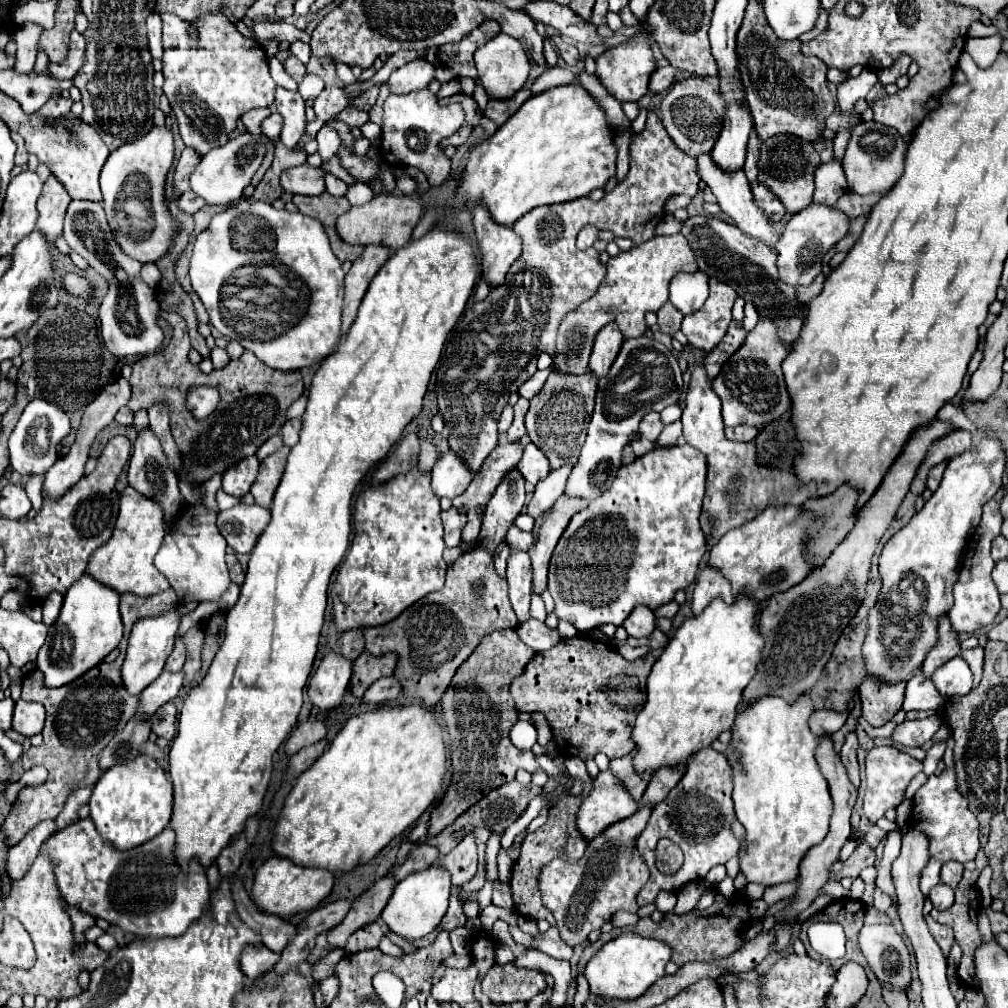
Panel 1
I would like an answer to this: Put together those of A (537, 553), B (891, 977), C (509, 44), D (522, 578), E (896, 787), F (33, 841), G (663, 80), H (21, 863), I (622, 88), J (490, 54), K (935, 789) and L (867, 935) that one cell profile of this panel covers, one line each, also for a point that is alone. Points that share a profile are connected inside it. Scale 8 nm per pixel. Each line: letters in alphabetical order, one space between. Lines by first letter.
A
B L
C J
D
E
F H
G
I
K

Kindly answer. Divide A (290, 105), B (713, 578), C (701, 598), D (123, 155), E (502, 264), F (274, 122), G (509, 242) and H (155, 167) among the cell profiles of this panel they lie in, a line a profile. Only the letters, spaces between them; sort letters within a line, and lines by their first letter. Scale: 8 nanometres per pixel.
A
B C
D H
E G
F

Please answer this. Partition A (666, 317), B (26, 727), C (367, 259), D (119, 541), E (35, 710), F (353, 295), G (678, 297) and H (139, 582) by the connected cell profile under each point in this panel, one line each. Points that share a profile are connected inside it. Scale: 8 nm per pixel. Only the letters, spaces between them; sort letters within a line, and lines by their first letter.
A
B E
C F
D H
G

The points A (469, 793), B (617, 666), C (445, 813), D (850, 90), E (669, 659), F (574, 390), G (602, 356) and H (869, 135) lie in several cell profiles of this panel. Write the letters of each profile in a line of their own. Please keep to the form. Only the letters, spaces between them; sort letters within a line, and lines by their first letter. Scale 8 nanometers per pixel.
A C
B
D
E
F
G
H

